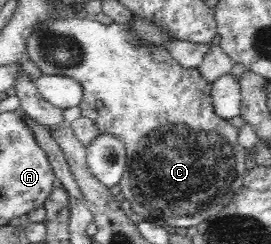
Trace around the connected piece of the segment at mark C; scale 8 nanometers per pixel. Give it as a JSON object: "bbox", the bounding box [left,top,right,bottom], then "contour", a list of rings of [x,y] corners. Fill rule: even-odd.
{"bbox":[24,16,247,228],"contour":[[[55,16],[50,19],[43,19],[32,28],[31,33],[32,35],[28,35],[25,43],[24,57],[30,59],[32,63],[36,63],[44,75],[61,75],[62,77],[75,79],[80,83],[83,89],[83,96],[79,103],[81,116],[91,119],[102,135],[106,133],[124,143],[127,151],[128,169],[124,172],[124,179],[120,179],[120,187],[124,193],[129,213],[138,213],[145,220],[161,221],[167,225],[174,225],[174,227],[189,228],[197,227],[205,220],[213,219],[220,211],[224,210],[224,207],[228,206],[228,203],[231,203],[231,200],[236,196],[245,180],[245,173],[247,172],[245,168],[245,149],[237,142],[237,128],[216,115],[211,96],[213,86],[204,81],[198,68],[188,69],[182,67],[172,57],[172,54],[167,49],[167,45],[152,45],[147,43],[147,41],[143,41],[143,39],[139,39],[132,26],[115,22],[105,25],[90,16],[83,19],[77,16],[72,16],[71,18]]]}

